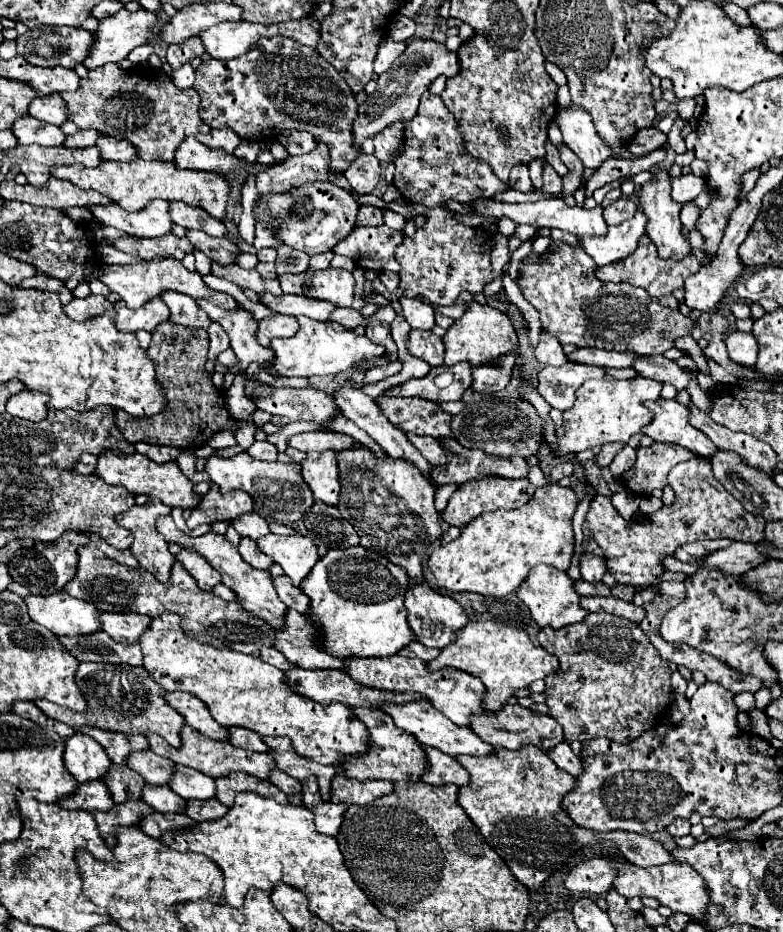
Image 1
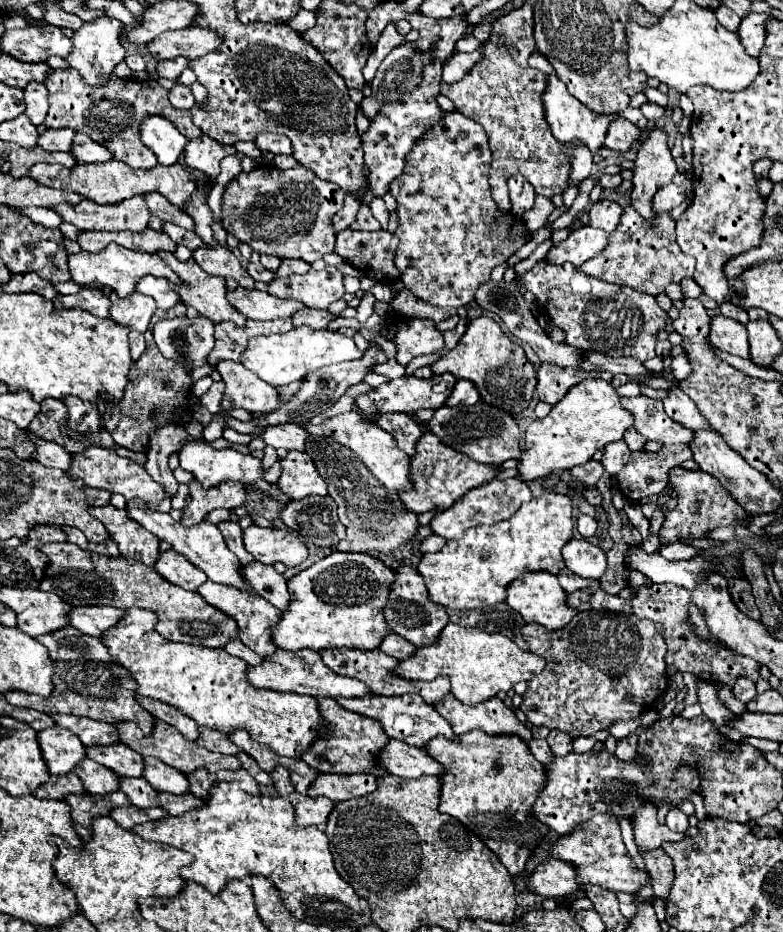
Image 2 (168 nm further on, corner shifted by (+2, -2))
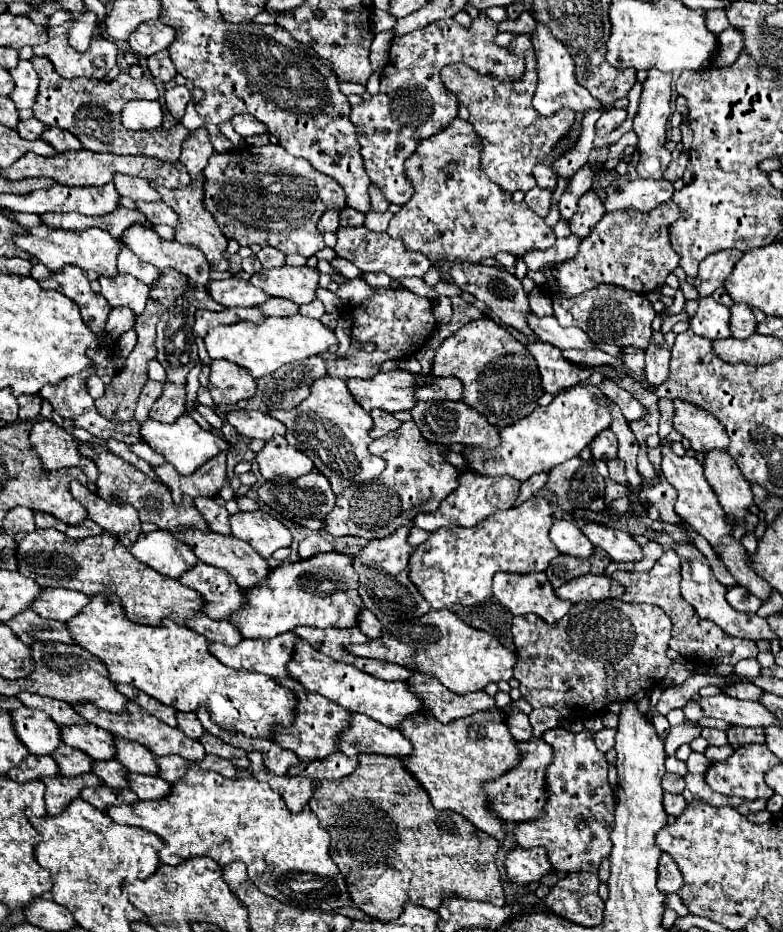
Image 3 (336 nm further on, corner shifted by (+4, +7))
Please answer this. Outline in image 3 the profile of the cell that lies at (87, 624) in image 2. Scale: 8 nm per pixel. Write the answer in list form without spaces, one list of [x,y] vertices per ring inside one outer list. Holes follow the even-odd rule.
[[[44,588],[40,598],[32,604],[32,610],[50,620],[72,620],[84,606],[88,606],[90,596],[66,588]]]

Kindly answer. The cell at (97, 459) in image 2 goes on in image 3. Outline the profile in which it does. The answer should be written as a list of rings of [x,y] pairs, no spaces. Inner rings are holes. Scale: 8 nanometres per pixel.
[[[52,420],[36,422],[30,430],[30,442],[46,470],[60,470],[72,466],[84,470],[88,462],[92,462],[88,456],[80,454],[82,442],[76,440],[70,432],[60,430]]]

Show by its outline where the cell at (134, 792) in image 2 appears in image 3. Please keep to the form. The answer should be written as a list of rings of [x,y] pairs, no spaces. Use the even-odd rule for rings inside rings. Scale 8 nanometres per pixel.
[[[96,760],[92,772],[96,776],[100,776],[104,780],[104,784],[110,788],[116,788],[116,790],[130,788],[130,784],[126,780],[128,770],[124,770],[124,766],[120,766],[120,762],[116,762],[116,760]]]

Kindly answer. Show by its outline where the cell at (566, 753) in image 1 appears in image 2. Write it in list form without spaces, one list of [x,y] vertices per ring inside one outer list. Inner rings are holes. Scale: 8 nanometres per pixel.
[[[532,739],[532,741],[528,741],[528,749],[530,749],[530,753],[540,761],[540,763],[550,763],[550,759],[552,759],[552,751],[548,749],[548,743],[546,743],[546,739]]]

